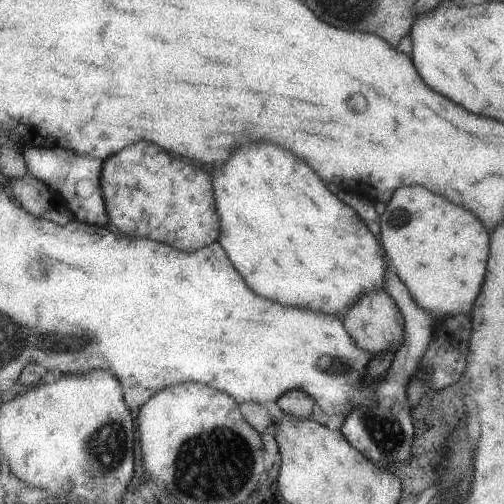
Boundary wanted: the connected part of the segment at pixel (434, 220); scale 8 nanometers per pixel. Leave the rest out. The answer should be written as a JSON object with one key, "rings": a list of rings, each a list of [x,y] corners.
{"rings":[[[425,186],[399,188],[380,218],[387,258],[419,308],[437,319],[472,313],[490,263],[491,236],[485,224]]]}

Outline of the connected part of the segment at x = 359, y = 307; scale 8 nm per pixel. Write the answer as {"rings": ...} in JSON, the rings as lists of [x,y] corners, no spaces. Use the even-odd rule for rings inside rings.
{"rings":[[[385,289],[367,291],[353,307],[348,309],[343,320],[356,344],[374,355],[387,350],[397,352],[403,345],[404,319],[395,300]]]}

